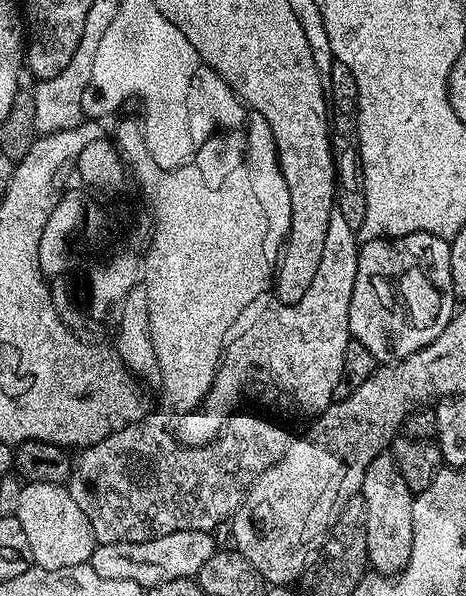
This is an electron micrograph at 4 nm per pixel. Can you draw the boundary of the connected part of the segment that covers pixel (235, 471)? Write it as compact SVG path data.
M230 415L217 433L217 438L210 444L200 444L197 448L192 448L190 444L182 444L172 431L164 432L157 424L145 424L146 422L138 422L128 424L123 430L119 430L115 434L111 434L107 438L103 438L103 442L95 442L91 446L80 449L73 456L73 465L71 466L71 474L69 475L69 483L67 485L71 498L75 498L79 510L83 510L83 514L87 514L87 522L91 522L91 530L93 531L93 539L97 544L110 544L111 542L147 542L151 538L159 538L163 534L175 534L179 530L199 530L200 532L212 533L213 528L217 528L221 523L232 521L233 516L239 510L239 506L245 500L245 495L253 489L254 482L262 476L267 470L271 470L271 466L275 466L275 462L279 462L279 458L283 458L283 454L287 454L291 443L291 435L280 428L279 423L270 420L268 424L262 423L262 415L254 416L236 416Z

